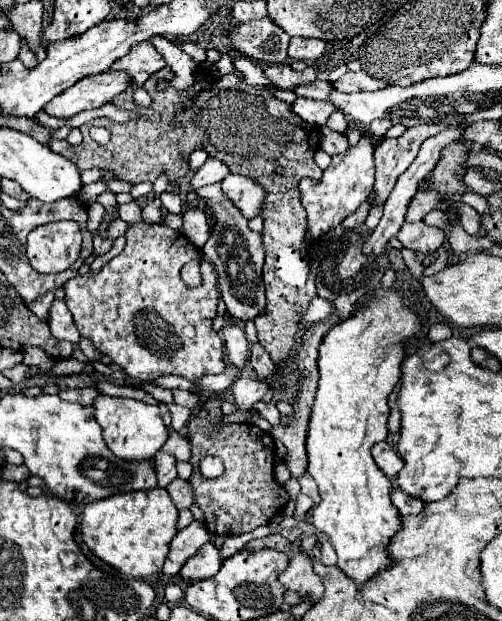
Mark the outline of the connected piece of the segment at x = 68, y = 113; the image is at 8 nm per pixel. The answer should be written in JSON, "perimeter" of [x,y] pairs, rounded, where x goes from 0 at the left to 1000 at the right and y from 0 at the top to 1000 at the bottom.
{"perimeter":[[[211,114],[207,121],[179,121],[175,127],[151,134],[151,140],[127,147],[127,153],[112,153],[112,159],[104,159],[88,179],[104,188],[135,192],[159,179],[203,172],[259,137],[263,124],[255,114]]]}

